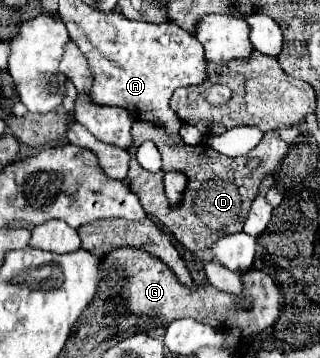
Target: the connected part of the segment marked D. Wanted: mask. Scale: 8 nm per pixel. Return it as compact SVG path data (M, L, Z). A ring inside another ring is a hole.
M135 121L131 127L131 137L133 137L133 143L127 149L127 153L131 157L129 171L127 171L131 191L139 195L143 209L149 215L157 217L159 223L163 223L175 235L175 239L193 253L203 251L207 245L211 245L211 241L215 241L215 237L243 231L243 221L259 191L259 183L265 179L265 175L269 175L277 169L277 165L283 161L283 157L287 155L287 149L289 149L289 145L285 141L281 141L279 133L271 131L271 133L265 133L263 139L259 141L259 145L255 149L251 149L247 155L227 157L205 143L191 147L191 145L183 143L181 137L167 137L167 133L163 133L163 129L155 129L155 125L147 125L147 121ZM143 141L153 141L157 145L157 149L161 153L161 161L163 161L159 173L149 173L137 163L135 151ZM249 159L259 159L259 165L249 167L247 165ZM167 171L185 171L185 177L187 177L185 197L183 197L181 205L177 205L177 207L171 207L165 197L163 175Z

